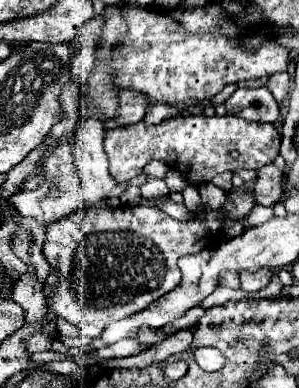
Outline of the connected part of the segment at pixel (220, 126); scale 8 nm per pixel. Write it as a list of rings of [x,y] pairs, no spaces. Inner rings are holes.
[[[188,116],[188,118],[172,118],[160,124],[162,128],[152,128],[144,122],[132,124],[128,128],[110,128],[106,130],[104,150],[110,162],[110,176],[120,184],[134,176],[142,174],[142,168],[150,160],[164,160],[170,168],[178,170],[192,184],[206,184],[216,174],[236,172],[236,170],[256,170],[264,164],[274,162],[280,150],[280,132],[274,124],[252,122],[236,116]],[[238,150],[237,159],[230,158],[230,152]]]

